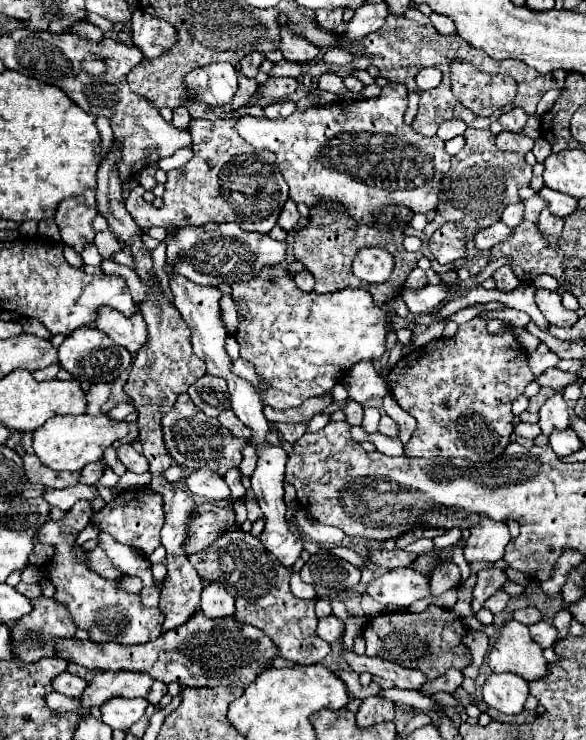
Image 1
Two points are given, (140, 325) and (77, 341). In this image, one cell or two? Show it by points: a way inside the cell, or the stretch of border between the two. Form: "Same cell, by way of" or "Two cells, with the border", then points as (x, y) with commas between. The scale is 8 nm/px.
Two cells, with the border (94, 326), (103, 330), (113, 341), (126, 348), (134, 356)

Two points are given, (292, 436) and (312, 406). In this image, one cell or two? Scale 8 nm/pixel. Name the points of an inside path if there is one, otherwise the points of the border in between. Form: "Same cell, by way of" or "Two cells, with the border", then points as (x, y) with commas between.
Two cells, with the border (272, 424), (307, 423)

